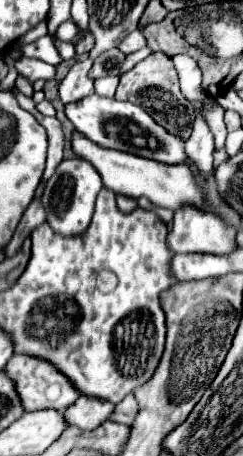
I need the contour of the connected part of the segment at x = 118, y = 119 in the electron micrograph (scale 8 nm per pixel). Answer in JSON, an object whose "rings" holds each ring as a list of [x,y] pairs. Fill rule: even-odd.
{"rings":[[[90,95],[78,103],[68,103],[66,115],[74,123],[76,131],[86,135],[86,139],[98,143],[100,147],[130,151],[132,155],[154,159],[160,163],[186,163],[188,161],[188,155],[184,151],[186,141],[178,139],[178,135],[170,135],[142,107],[134,103],[118,101],[114,97]]]}

